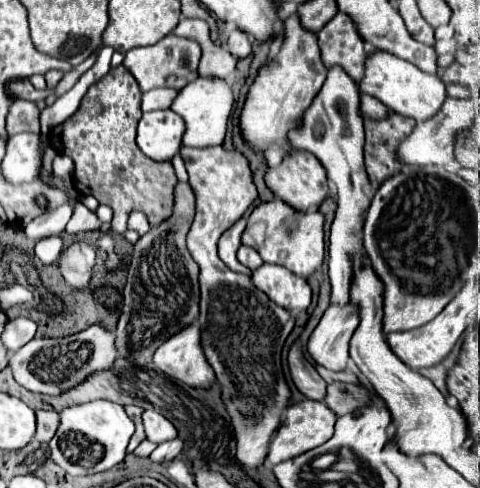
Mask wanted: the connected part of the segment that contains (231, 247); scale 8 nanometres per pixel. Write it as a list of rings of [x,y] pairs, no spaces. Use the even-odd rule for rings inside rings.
[[[242,216],[238,222],[234,222],[234,226],[230,226],[230,230],[226,230],[222,234],[222,240],[218,242],[218,254],[220,254],[220,260],[234,272],[240,272],[240,274],[250,274],[250,270],[246,270],[246,266],[242,266],[236,258],[236,252],[240,248],[240,234],[246,226],[246,216]]]

